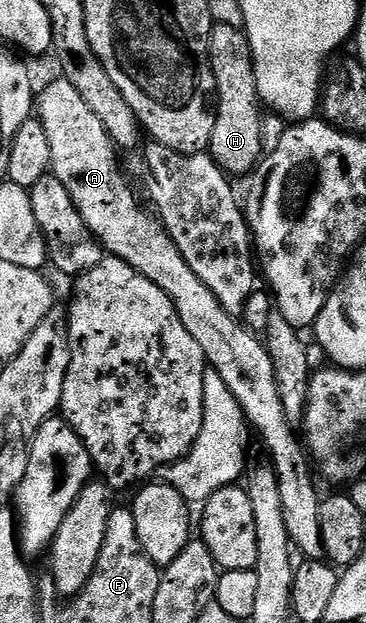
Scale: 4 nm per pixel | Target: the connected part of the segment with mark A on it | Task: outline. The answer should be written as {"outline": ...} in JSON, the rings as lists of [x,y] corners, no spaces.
{"outline":[[[56,78],[43,93],[41,91],[38,93],[37,118],[45,126],[45,134],[49,137],[49,150],[53,153],[51,172],[61,182],[65,182],[65,188],[69,190],[87,229],[103,245],[104,253],[129,262],[133,270],[145,274],[149,282],[161,286],[161,290],[169,294],[181,322],[185,322],[185,330],[189,330],[197,346],[201,346],[210,371],[221,374],[221,380],[229,386],[229,390],[233,390],[233,396],[237,398],[254,435],[256,432],[263,439],[263,444],[267,447],[268,454],[271,455],[269,463],[277,474],[277,490],[281,490],[281,510],[285,510],[285,526],[289,530],[292,545],[298,551],[300,548],[306,559],[324,559],[323,543],[321,542],[321,510],[319,509],[321,495],[319,496],[318,490],[315,489],[317,476],[313,471],[313,464],[309,459],[306,447],[301,443],[300,437],[299,440],[295,437],[295,432],[291,429],[290,422],[287,421],[290,420],[289,413],[285,410],[285,406],[281,406],[281,394],[277,394],[277,374],[273,374],[273,358],[269,358],[266,343],[246,324],[228,314],[225,306],[217,302],[213,290],[209,290],[209,286],[205,286],[205,282],[201,282],[201,278],[197,278],[197,274],[189,270],[189,262],[185,262],[181,250],[177,250],[173,238],[169,238],[158,215],[150,211],[147,213],[139,205],[139,200],[135,197],[135,188],[127,181],[127,176],[123,173],[122,166],[119,165],[120,153],[115,143],[109,138],[105,126],[101,126],[101,118],[97,118],[93,110],[89,110],[85,98],[81,98],[81,94],[73,90],[68,80]]]}

